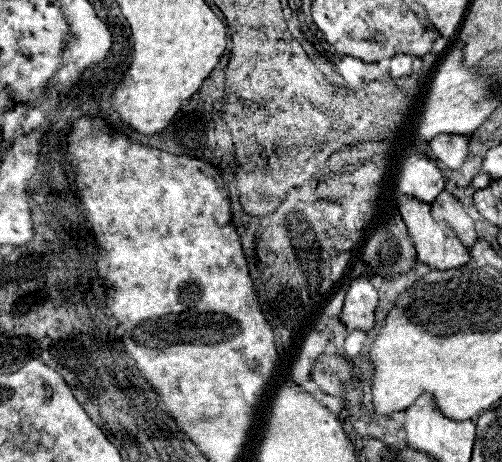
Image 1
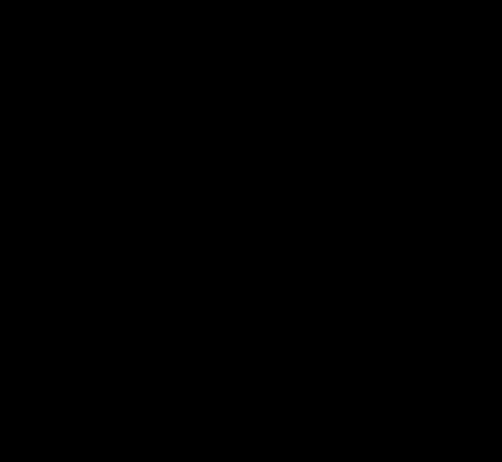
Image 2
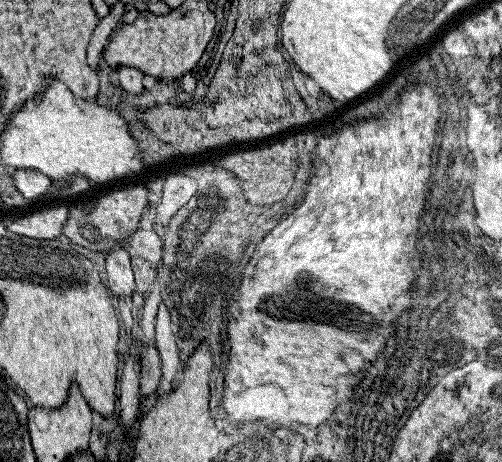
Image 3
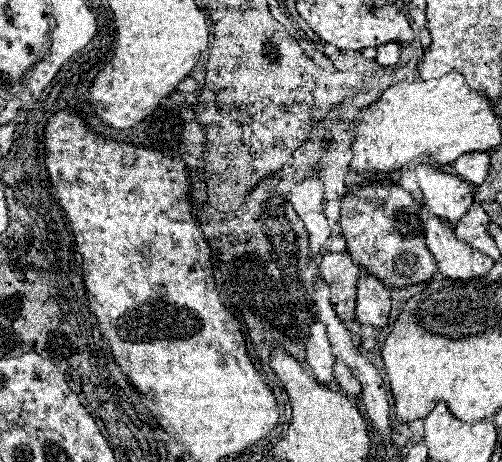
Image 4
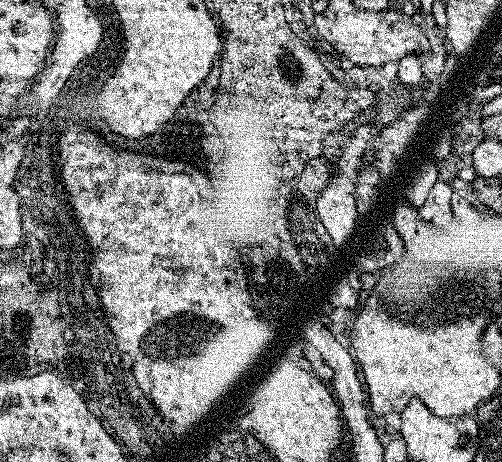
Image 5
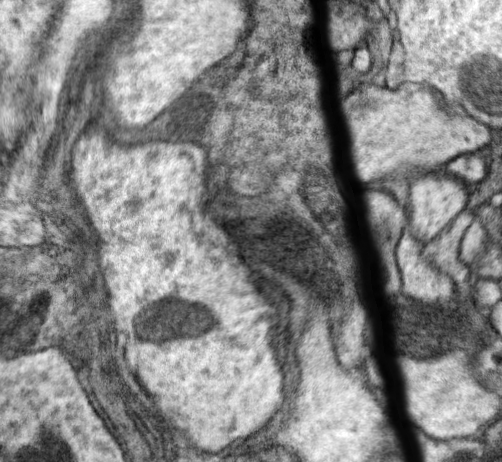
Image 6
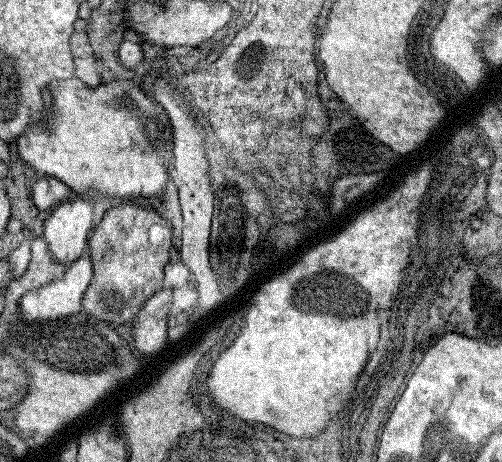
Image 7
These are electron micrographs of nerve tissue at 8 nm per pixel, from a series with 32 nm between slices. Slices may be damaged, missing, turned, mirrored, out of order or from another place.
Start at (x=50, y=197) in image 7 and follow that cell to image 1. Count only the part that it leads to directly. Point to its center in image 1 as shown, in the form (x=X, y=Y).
(x=450, y=148)

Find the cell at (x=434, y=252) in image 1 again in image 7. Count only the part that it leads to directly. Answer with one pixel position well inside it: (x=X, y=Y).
(x=63, y=299)

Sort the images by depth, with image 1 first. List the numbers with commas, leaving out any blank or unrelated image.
1, 3, 4, 5, 6, 7

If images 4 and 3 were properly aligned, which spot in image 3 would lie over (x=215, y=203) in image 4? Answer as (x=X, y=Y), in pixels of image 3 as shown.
(x=282, y=195)

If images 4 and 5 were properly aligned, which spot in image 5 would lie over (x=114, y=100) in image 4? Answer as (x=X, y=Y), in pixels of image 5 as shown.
(x=130, y=110)

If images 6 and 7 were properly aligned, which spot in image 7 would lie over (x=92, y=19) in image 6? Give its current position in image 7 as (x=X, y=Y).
(x=447, y=60)

